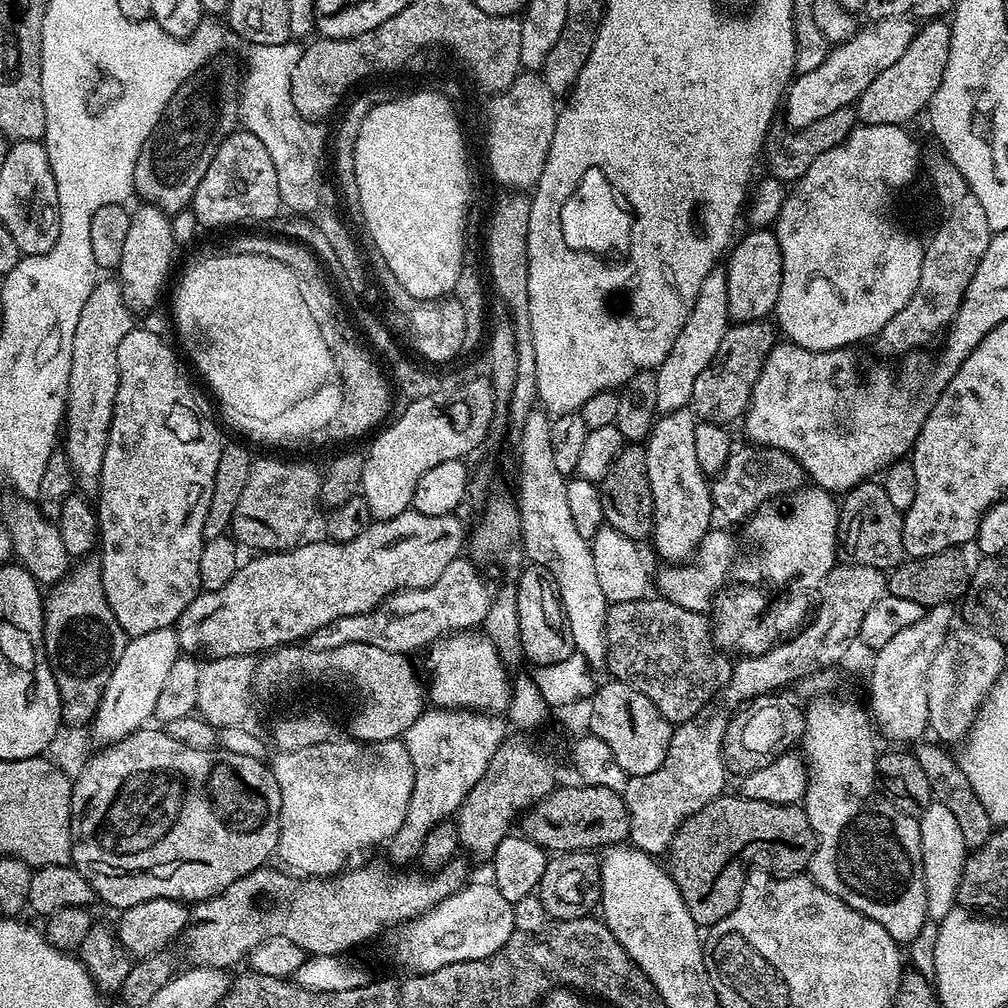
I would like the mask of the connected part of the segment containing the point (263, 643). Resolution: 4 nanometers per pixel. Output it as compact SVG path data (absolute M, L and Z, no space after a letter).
M409 510L389 520L372 523L369 528L362 530L362 534L358 534L358 538L350 538L350 542L335 544L333 540L319 538L320 540L314 541L313 544L301 542L296 547L289 548L286 552L265 552L253 555L254 558L249 564L248 561L241 563L239 570L234 574L234 578L230 578L230 582L226 582L226 586L222 586L222 590L201 591L200 595L194 598L194 602L190 602L190 606L186 606L186 610L182 610L178 621L181 649L188 654L205 652L205 657L208 658L255 657L256 652L266 654L274 648L305 641L322 626L330 626L330 622L334 622L338 618L346 618L354 614L366 614L370 610L377 608L383 600L393 596L396 592L404 591L405 588L425 588L430 586L434 582L438 582L438 578L442 578L442 570L446 570L446 566L450 566L450 562L457 560L463 553L460 551L466 548L466 528L464 532L464 524L458 517L459 515L456 514L451 516L427 516Z

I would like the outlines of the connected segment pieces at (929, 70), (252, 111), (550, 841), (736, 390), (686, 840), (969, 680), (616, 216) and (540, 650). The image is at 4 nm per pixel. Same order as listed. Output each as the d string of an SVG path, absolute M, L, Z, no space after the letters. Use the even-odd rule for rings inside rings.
M943 19L927 21L917 31L916 37L906 46L906 54L894 62L866 90L862 90L860 99L854 105L854 111L860 124L898 124L907 125L916 115L927 109L934 98L934 90L942 82L942 74L946 74L946 58L950 58L951 23Z
M279 44L278 46L258 46L251 45L250 52L252 57L248 56L242 60L242 79L240 81L240 119L239 123L243 125L247 132L254 134L254 138L258 138L262 142L262 146L266 146L266 154L270 154L270 158L274 162L274 170L278 174L278 194L280 195L281 205L289 213L292 214L312 214L315 213L322 195L320 188L320 151L324 148L324 136L320 132L316 132L317 125L312 122L302 122L298 114L298 110L294 110L294 102L290 94L290 78L292 77L292 65L294 63L293 53L290 54L291 45Z
M584 784L579 787L563 788L563 786L557 786L553 788L549 796L539 800L538 803L528 809L526 814L519 817L519 831L526 834L528 839L534 841L539 848L552 854L603 850L614 844L625 843L628 840L630 814L623 795L614 790L606 790L606 786Z
M771 319L741 320L729 326L718 346L718 354L714 354L710 366L694 382L690 407L703 423L728 426L731 420L739 421L743 417L754 382L758 382L758 374L777 342L778 328Z
M721 794L711 800L702 810L698 810L674 834L666 853L668 875L678 886L682 900L686 904L696 925L707 930L713 924L722 922L726 914L738 906L744 878L749 872L763 870L773 876L798 876L811 865L816 849L816 835L800 804L775 804L758 802L739 794Z
M967 626L958 628L949 631L942 646L938 646L938 654L934 654L928 667L926 682L928 727L931 735L936 735L937 737L933 737L940 742L963 741L967 737L985 698L1006 666L1004 660L1006 646L1001 640L985 632L979 632L977 628Z
M591 168L582 174L578 186L566 198L566 206L562 206L562 235L568 236L569 242L594 242L594 254L602 254L606 258L613 254L623 253L630 242L632 233L632 213L618 199L618 193L602 174L602 170Z
M534 563L527 565L528 569L521 574L520 580L515 581L516 601L518 602L518 630L520 631L520 650L525 661L529 660L532 666L562 662L574 654L572 639L568 623L564 617L564 607L560 595L556 593L556 583L552 580L545 568Z

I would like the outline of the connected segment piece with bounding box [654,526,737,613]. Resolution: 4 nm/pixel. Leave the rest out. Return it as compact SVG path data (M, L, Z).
M719 526L713 527L703 538L690 557L690 562L680 562L675 566L664 566L660 573L655 573L654 588L661 597L691 612L707 613L713 607L721 588L729 579L734 568L736 544L728 532Z

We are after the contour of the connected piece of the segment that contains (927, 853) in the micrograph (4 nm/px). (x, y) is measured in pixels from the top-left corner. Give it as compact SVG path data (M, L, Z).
M935 800L918 817L919 838L922 843L923 878L926 880L927 912L931 920L939 922L955 907L958 884L968 857L965 838L955 815Z

